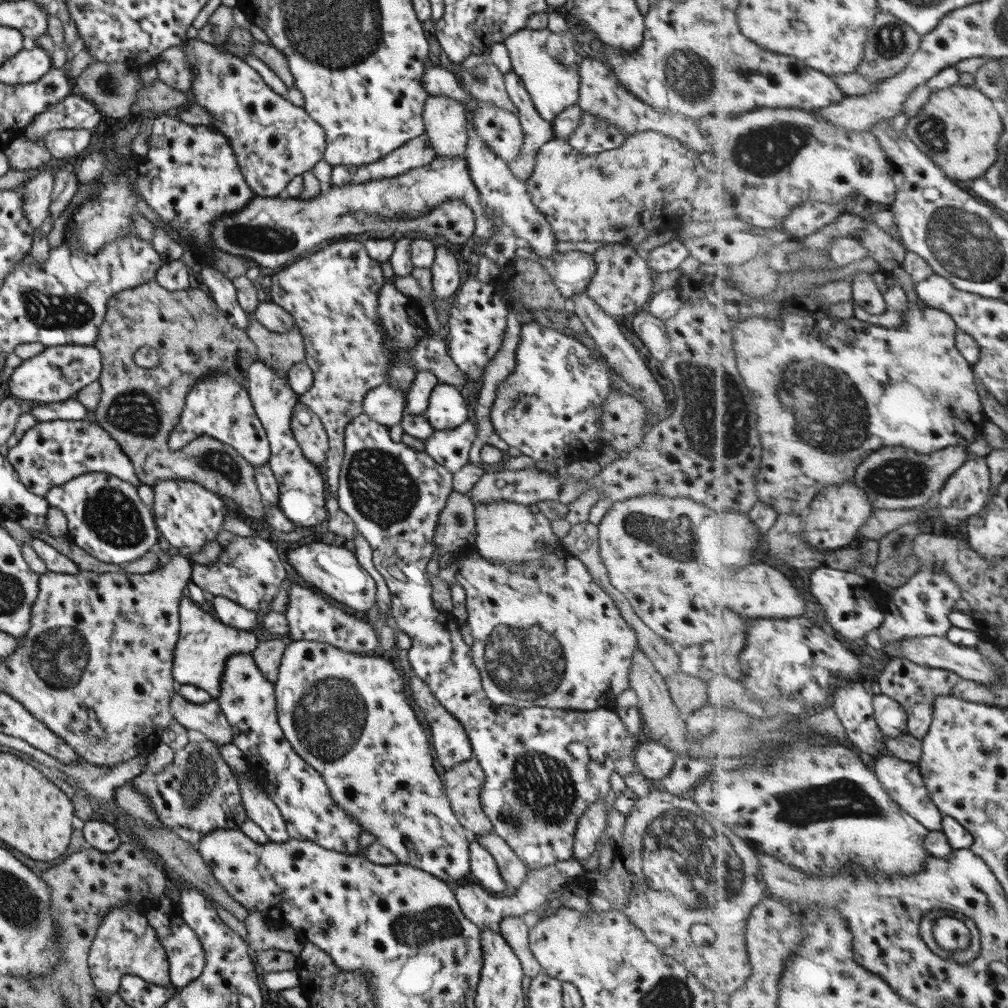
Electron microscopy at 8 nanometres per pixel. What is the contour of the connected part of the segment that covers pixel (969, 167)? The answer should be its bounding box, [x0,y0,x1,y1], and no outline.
[907,85,1007,183]

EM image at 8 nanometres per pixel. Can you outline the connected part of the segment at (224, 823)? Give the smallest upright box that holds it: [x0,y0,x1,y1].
[131,738,248,845]

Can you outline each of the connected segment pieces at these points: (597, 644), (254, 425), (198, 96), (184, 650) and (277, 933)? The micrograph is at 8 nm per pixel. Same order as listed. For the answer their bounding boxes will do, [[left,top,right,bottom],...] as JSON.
[[456,548,638,711],[168,371,269,467],[184,38,327,196],[172,593,262,700],[243,912,304,954]]

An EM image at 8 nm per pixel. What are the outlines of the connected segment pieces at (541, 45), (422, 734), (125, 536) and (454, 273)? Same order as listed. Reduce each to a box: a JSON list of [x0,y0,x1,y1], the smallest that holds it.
[[504,30,584,121],[274,640,471,885],[44,473,161,565],[429,244,460,301]]

